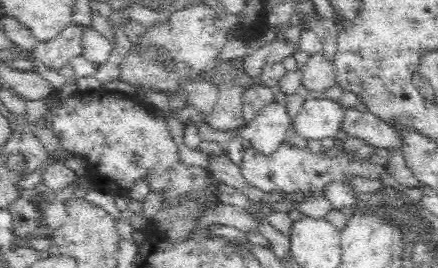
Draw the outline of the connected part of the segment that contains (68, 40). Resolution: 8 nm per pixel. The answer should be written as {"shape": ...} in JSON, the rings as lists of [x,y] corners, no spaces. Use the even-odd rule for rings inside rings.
{"shape":[[[72,23],[71,25],[67,26],[67,28],[64,28],[63,32],[60,32],[57,36],[55,36],[55,38],[51,38],[51,40],[45,40],[45,42],[37,42],[37,46],[35,46],[33,50],[24,51],[27,51],[29,56],[33,56],[35,60],[42,62],[45,67],[50,68],[52,71],[59,72],[63,66],[68,64],[69,58],[73,58],[82,54],[82,36],[84,30],[89,28],[91,28],[91,26],[85,27]]]}

